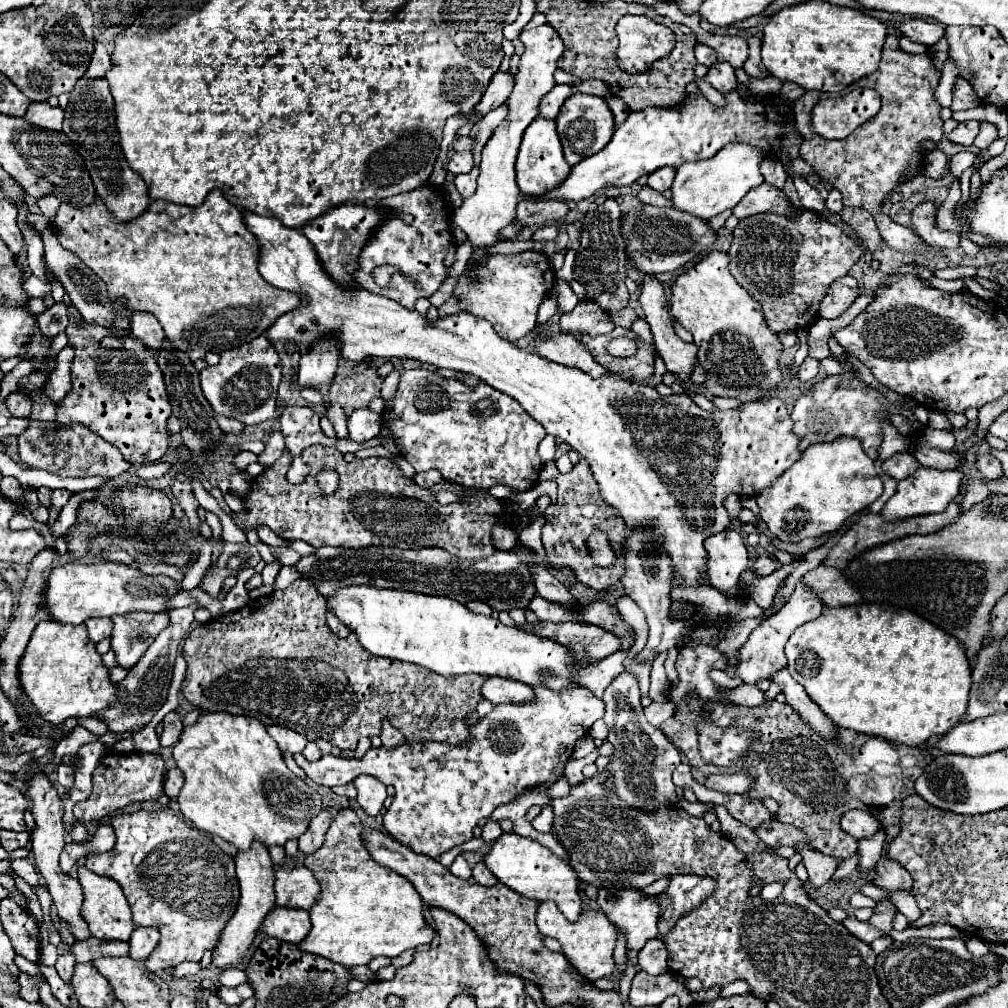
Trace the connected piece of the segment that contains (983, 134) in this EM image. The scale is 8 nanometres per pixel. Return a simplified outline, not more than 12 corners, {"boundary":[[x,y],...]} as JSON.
{"boundary":[[980,122],[980,134],[974,146],[986,150],[998,138],[990,122]]}

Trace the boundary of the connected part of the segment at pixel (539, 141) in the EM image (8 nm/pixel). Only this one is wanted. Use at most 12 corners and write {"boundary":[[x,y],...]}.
{"boundary":[[536,118],[516,160],[528,196],[566,178],[556,120]]}

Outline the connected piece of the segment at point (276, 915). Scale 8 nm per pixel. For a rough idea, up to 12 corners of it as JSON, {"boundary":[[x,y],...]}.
{"boundary":[[276,906],[262,922],[264,932],[298,944],[310,932],[310,914]]}

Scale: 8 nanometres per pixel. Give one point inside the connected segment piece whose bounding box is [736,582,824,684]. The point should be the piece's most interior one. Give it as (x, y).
(763, 655)

